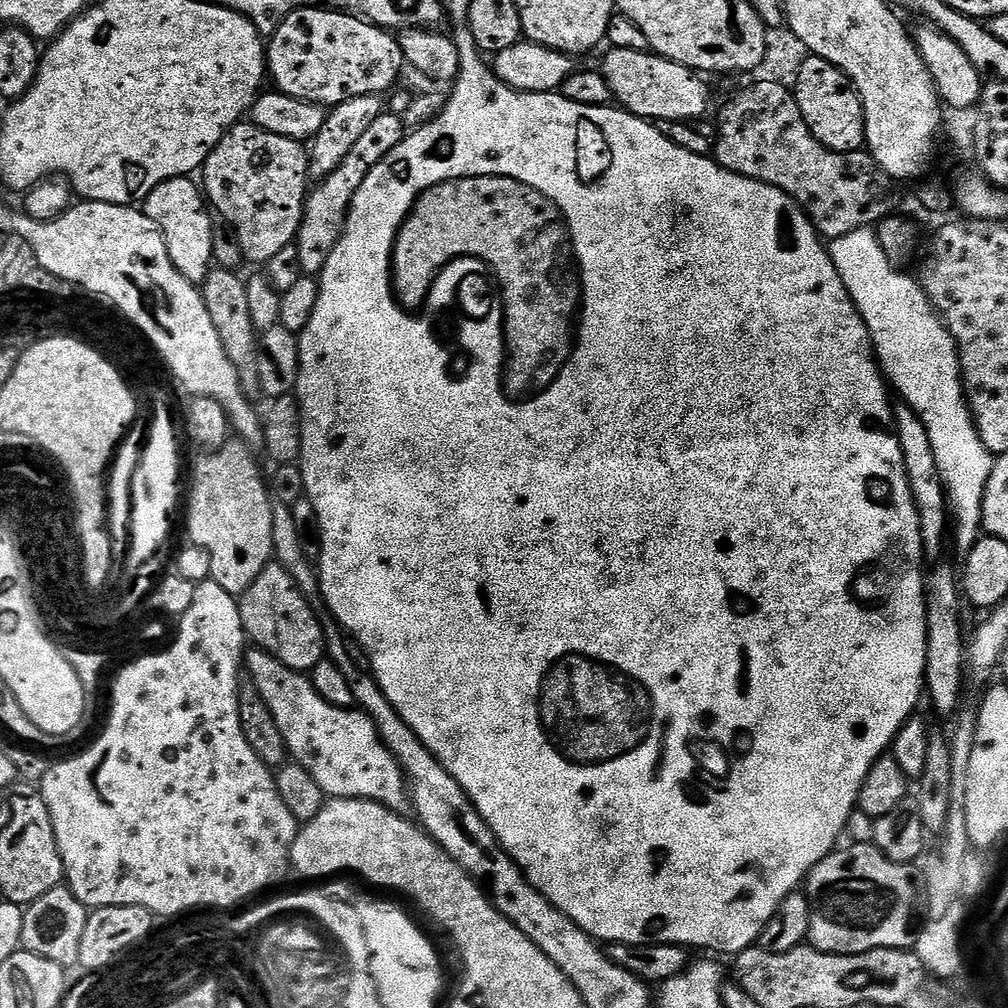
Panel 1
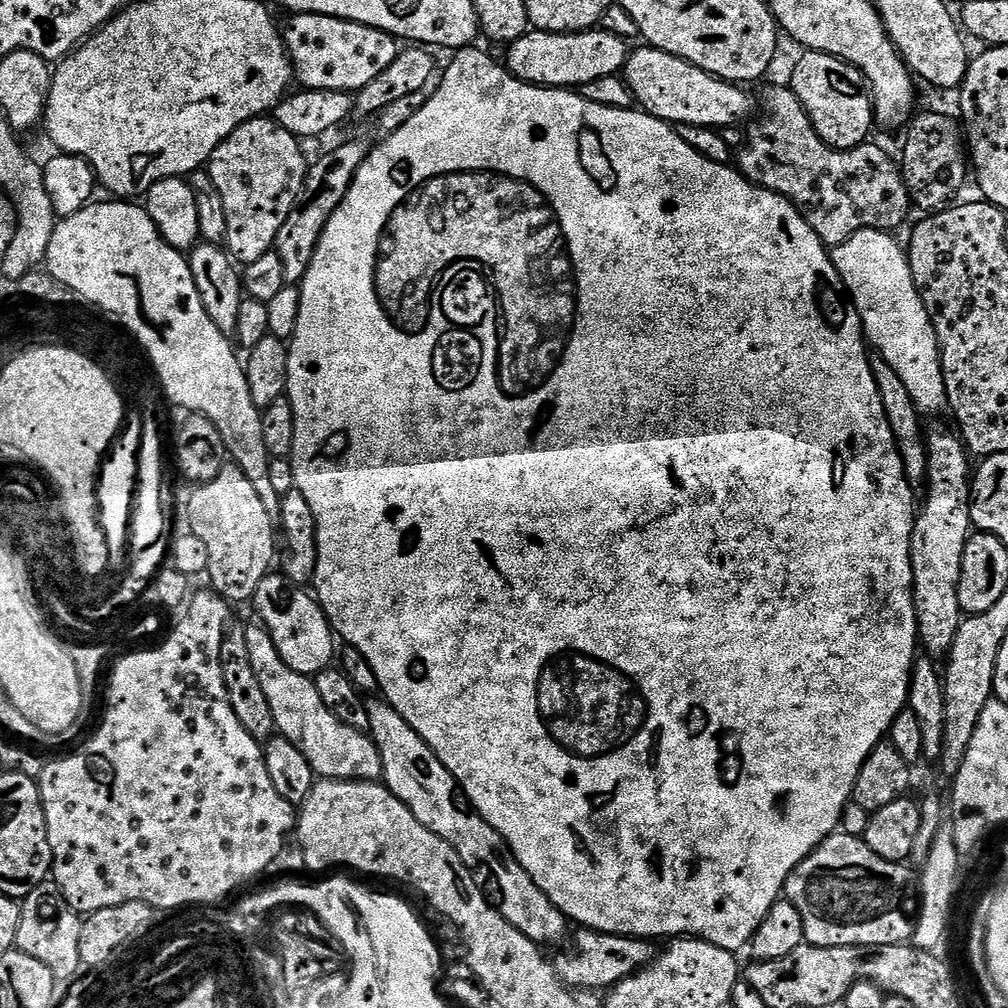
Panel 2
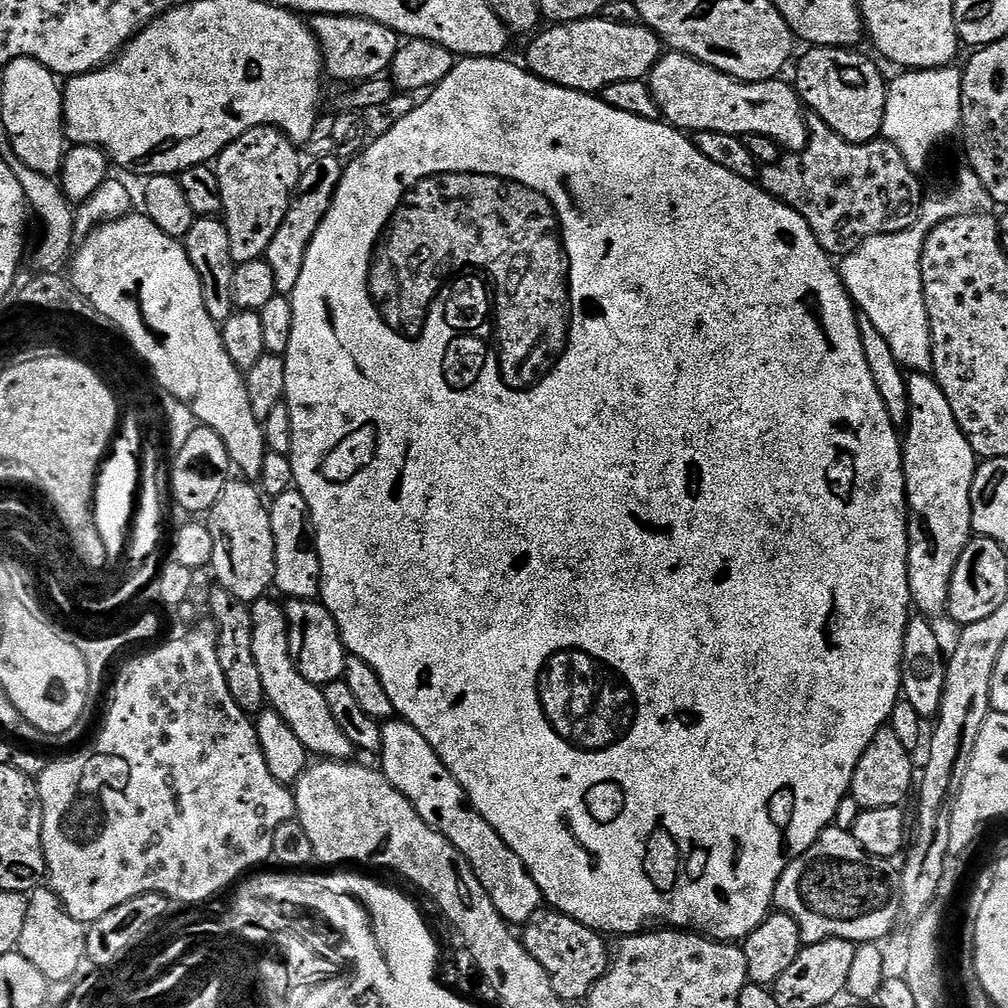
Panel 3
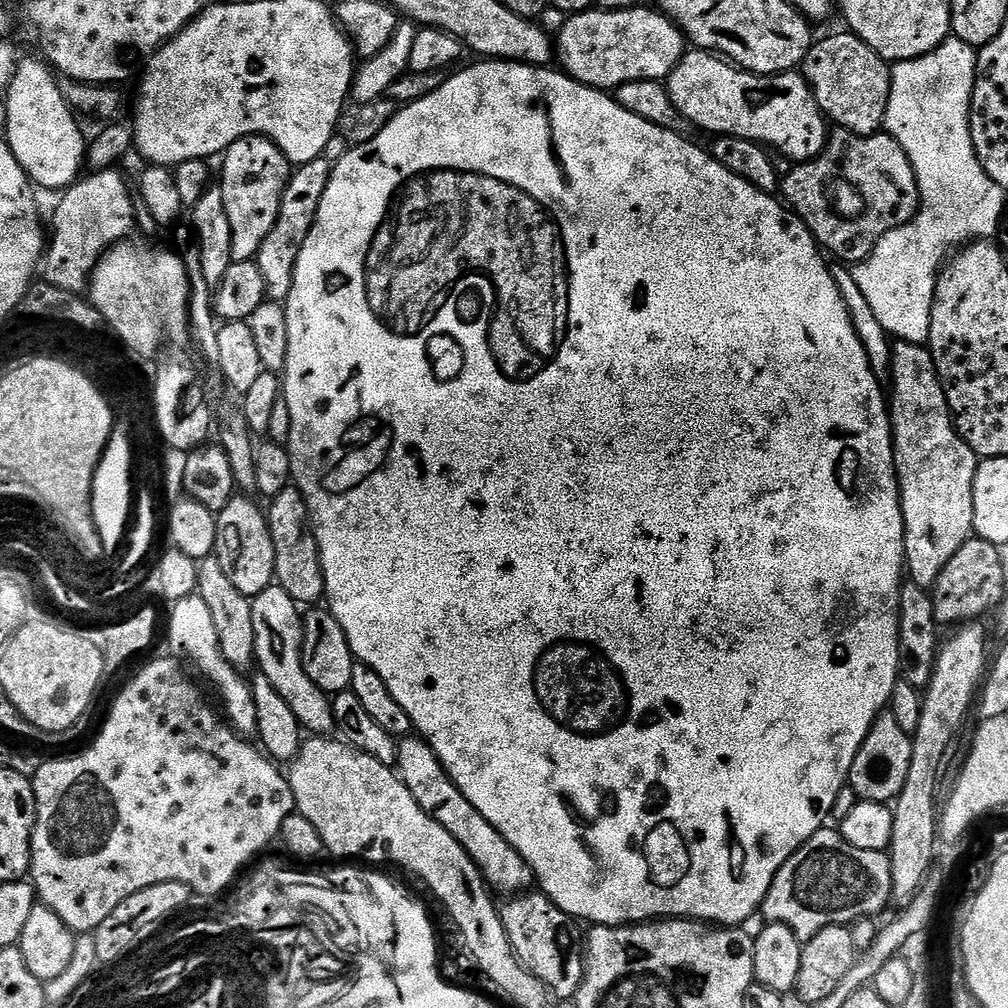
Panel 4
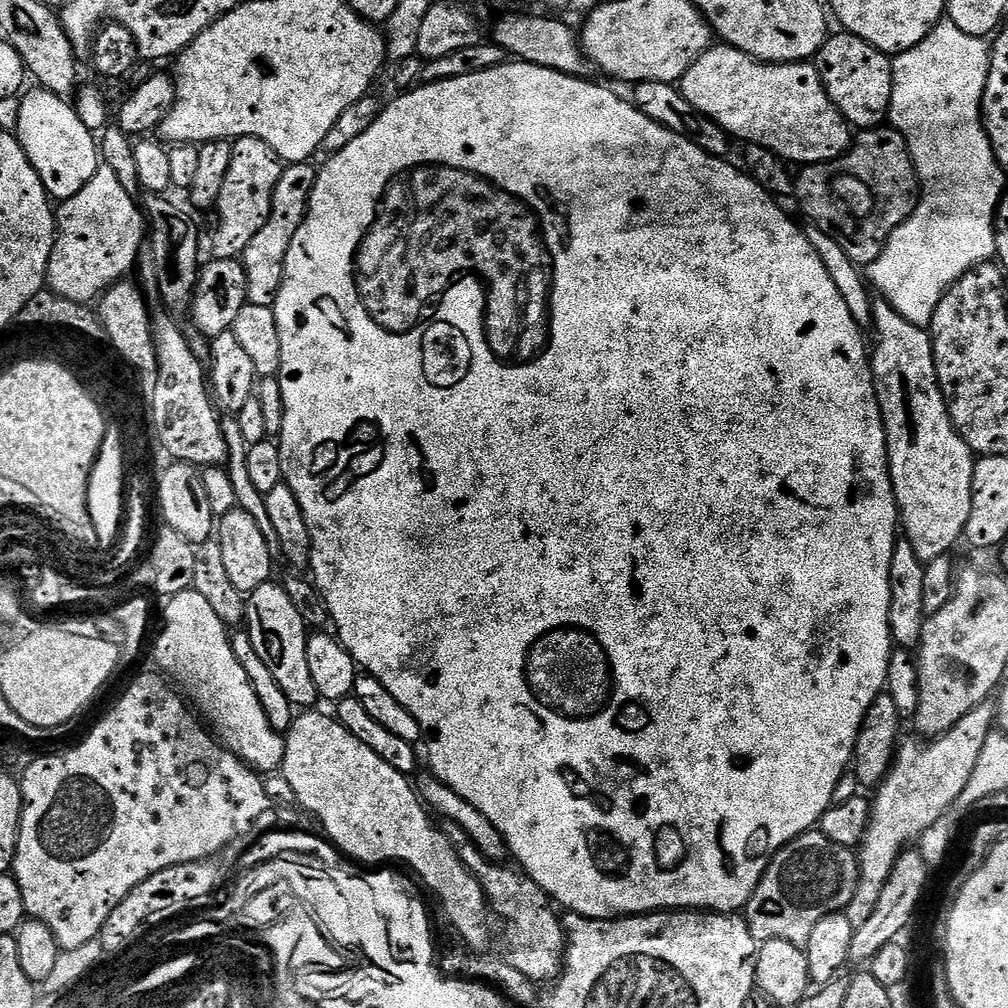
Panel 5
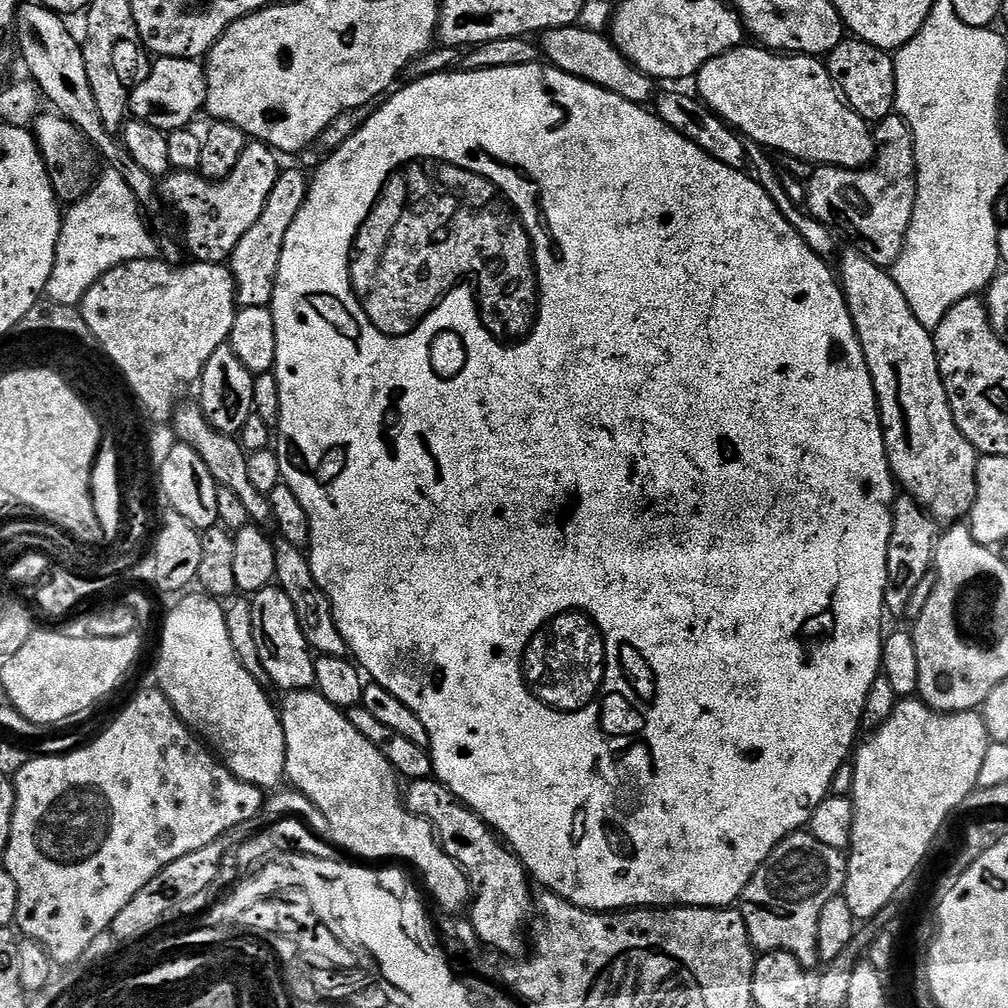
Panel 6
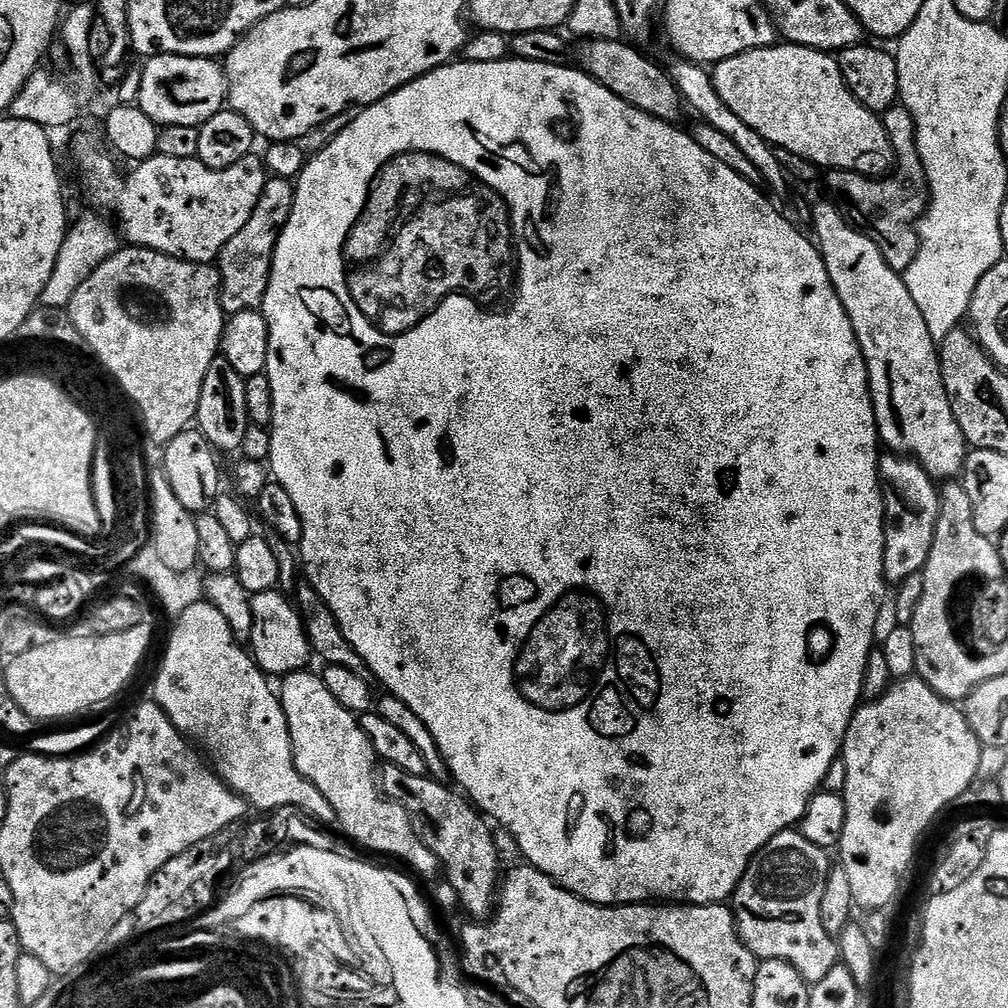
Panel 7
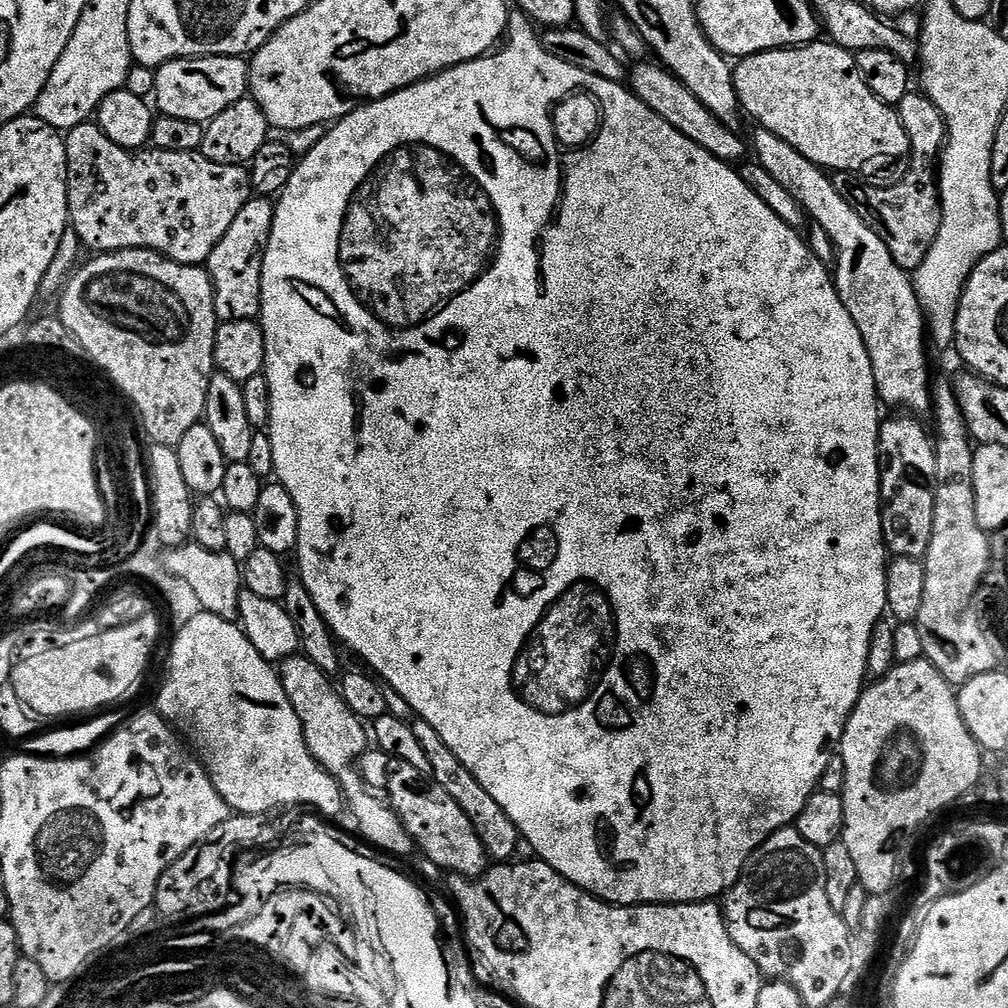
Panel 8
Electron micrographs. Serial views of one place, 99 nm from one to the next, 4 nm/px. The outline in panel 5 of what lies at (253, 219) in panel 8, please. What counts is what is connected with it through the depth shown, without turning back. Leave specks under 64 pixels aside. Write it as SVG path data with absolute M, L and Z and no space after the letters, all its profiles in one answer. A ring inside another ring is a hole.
M311 163L289 164L281 171L280 181L274 190L270 218L250 238L250 246L246 246L242 263L246 270L246 290L248 303L254 306L273 307L276 294L284 281L284 263L290 250L290 242L294 242L294 234L298 234L298 226L302 226L304 215L308 213L308 203L316 185L317 169Z

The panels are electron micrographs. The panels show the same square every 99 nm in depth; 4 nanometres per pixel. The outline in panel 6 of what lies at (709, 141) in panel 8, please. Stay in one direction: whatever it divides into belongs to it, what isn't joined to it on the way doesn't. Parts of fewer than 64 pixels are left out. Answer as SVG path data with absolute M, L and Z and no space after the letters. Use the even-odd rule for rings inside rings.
M579 26L555 28L543 33L539 37L538 44L542 49L543 59L551 67L562 70L579 80L590 82L599 88L605 88L607 92L618 94L641 106L647 105L653 99L654 81L652 77L647 76L642 70L638 70L638 66L634 66L634 62L630 62L624 57L604 32L586 30Z

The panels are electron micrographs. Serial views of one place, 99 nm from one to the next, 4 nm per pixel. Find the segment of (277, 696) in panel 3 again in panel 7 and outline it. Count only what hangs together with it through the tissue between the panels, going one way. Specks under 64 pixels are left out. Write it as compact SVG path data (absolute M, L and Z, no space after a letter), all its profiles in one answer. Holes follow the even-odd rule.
M280 590L258 592L252 597L254 626L250 655L257 666L272 678L283 678L289 676L291 672L305 671L309 667L308 659L313 659L314 656L297 605L289 597L288 600Z

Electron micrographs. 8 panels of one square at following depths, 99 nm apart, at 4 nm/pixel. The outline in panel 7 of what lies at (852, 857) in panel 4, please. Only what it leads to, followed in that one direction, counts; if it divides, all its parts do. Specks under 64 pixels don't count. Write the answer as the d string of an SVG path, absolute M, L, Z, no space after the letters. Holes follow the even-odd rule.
M799 830L780 832L748 863L746 874L742 874L736 891L730 897L732 914L736 917L736 929L739 930L740 937L745 946L760 960L781 960L790 966L794 966L794 970L798 970L798 974L802 974L802 978L808 981L809 985L822 982L822 978L826 978L826 974L830 974L830 970L834 970L834 966L841 963L839 943L837 943L833 936L826 934L825 928L822 927L822 894L826 894L828 872L834 867L833 861L828 861L828 856L829 853L825 849L814 846L814 842L806 842L806 838Z

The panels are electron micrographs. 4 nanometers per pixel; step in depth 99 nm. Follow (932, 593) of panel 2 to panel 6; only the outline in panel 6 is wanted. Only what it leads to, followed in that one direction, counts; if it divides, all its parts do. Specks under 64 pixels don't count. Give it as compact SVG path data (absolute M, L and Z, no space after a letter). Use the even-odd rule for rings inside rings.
M849 250L844 257L842 256L839 257L839 260L841 260L840 272L838 268L838 283L844 289L844 298L848 302L848 309L852 315L852 321L854 322L856 333L860 339L860 345L864 351L866 366L870 370L870 378L874 382L876 401L880 407L880 425L884 431L884 445L888 451L888 465L892 468L893 477L897 485L907 495L913 496L924 507L924 511L936 521L937 525L951 526L963 521L971 513L974 506L974 498L976 497L976 461L978 453L974 446L970 446L970 442L966 442L962 430L958 430L958 426L954 422L954 414L950 410L950 402L946 398L946 390L944 389L944 383L938 370L936 341L933 333L926 326L922 326L922 322L918 322L918 318L914 318L914 310L910 310L910 302L906 302L906 294L902 294L902 290L898 290L891 271L879 268L874 262L870 262L870 258L866 258L861 252L855 250Z

